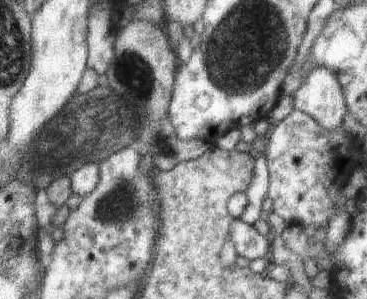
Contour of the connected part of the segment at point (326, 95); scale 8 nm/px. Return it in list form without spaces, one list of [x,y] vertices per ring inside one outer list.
[[[324,66],[306,69],[302,84],[291,94],[294,110],[310,114],[326,130],[336,130],[346,116],[346,100],[334,72]]]

